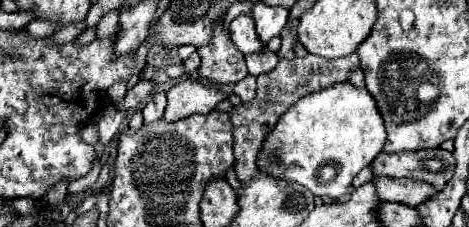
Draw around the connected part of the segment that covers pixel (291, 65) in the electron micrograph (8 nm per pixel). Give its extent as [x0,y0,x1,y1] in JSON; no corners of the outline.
[231,54,359,182]

